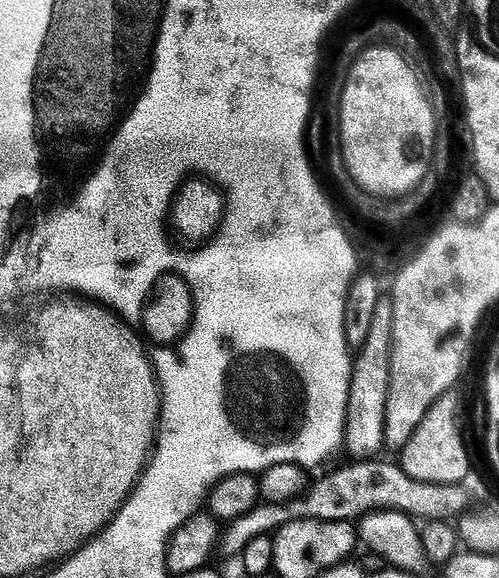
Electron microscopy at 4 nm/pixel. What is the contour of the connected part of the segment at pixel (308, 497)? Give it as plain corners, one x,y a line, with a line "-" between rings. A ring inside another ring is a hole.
357,462
350,468
341,468
330,476
325,476
321,481
314,483
302,496
286,504
258,503
243,518
232,521
229,528
224,529
219,540
219,552
225,556
240,557
241,553
255,538
276,533
277,529
287,526
291,522
300,520
326,520
327,522
360,521
362,516
371,512
402,512
426,522
434,520
437,516
446,516
453,496
452,484
432,484
431,482
419,482
411,478
401,469
400,463
371,464
375,462

